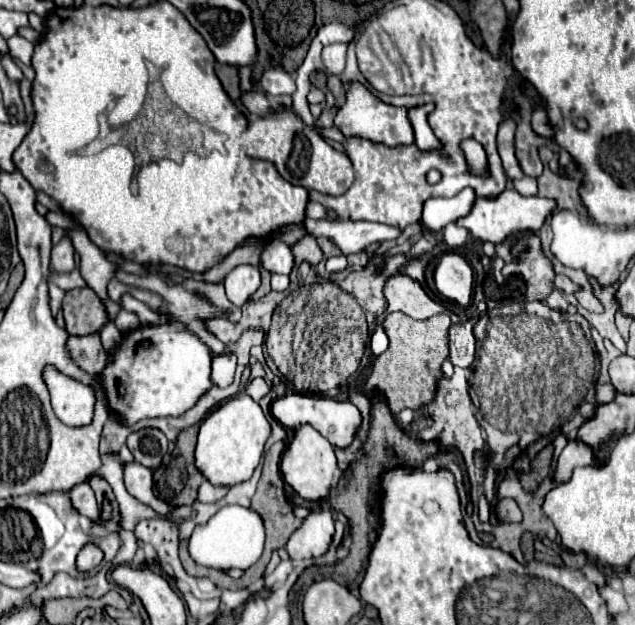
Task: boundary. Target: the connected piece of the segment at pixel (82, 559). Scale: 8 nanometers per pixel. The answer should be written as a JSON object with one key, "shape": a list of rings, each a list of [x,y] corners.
{"shape":[[[87,544],[81,554],[77,556],[77,568],[79,570],[91,570],[97,564],[101,564],[103,560],[103,552],[99,548],[95,548],[95,544]]]}

